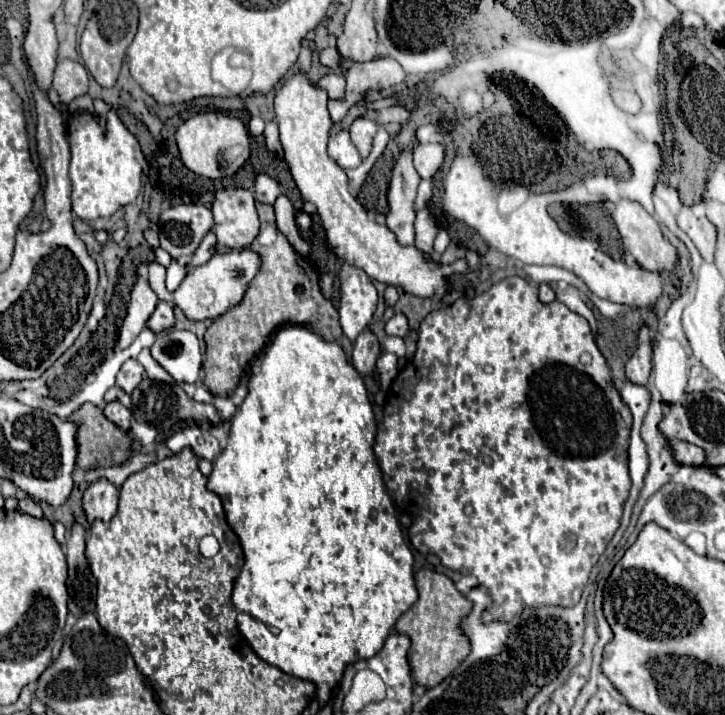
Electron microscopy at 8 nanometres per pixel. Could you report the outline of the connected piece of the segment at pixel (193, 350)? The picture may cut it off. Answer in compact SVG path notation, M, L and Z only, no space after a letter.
M168 330L158 336L150 348L154 360L176 380L176 382L198 382L202 368L202 352L198 338L186 330Z

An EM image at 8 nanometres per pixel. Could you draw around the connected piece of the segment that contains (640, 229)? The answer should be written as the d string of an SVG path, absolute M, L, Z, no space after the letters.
M620 200L612 206L612 218L618 226L618 232L622 236L624 248L638 260L638 264L650 272L662 274L662 272L674 272L680 264L680 254L676 250L676 246L672 246L672 242L668 238L664 238L658 222L636 202L630 200Z

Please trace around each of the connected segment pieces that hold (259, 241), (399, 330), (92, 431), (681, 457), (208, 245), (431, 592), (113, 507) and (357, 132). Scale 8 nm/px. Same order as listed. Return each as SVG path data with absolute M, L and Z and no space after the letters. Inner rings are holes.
M256 204L260 222L262 222L262 236L254 240L250 246L252 250L260 252L262 268L258 276L248 286L244 300L234 306L224 316L216 318L212 326L206 330L206 388L214 396L232 396L248 362L254 360L264 346L270 342L274 332L288 324L308 326L314 334L322 336L324 340L340 340L342 326L338 324L338 310L320 290L320 276L316 268L304 260L288 242L288 238L278 230L274 208L266 204ZM276 230L276 236L270 244L264 244L264 232Z
M394 314L388 322L386 322L386 334L388 336L406 336L408 334L408 320L404 314Z
M84 404L74 418L80 424L78 430L78 458L76 464L84 470L92 470L104 464L104 454L110 446L122 442L124 448L132 448L132 434L110 422L104 412L94 404Z
M676 440L672 450L680 464L698 464L700 466L706 462L706 454L696 444L686 444L684 440Z
M208 232L204 236L202 244L198 246L198 250L194 252L194 256L190 260L190 268L206 264L206 260L210 260L210 256L214 256L214 252L216 252L216 236L214 236L214 232Z
M422 568L416 572L416 588L418 600L398 618L396 630L410 636L412 640L410 666L414 680L426 688L434 688L446 676L450 676L470 654L470 640L462 632L460 622L470 614L472 604L464 594L456 590L454 582L448 576L430 568Z
M98 480L86 488L82 506L88 522L110 520L118 510L118 488L108 480Z
M358 118L358 120L352 122L350 138L352 138L352 142L358 148L362 158L366 158L370 154L376 130L378 130L378 124L374 120L370 120L370 118Z

